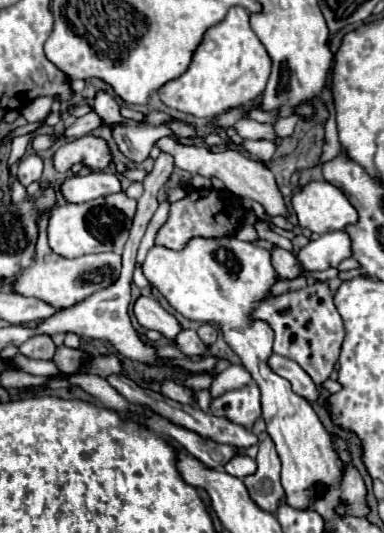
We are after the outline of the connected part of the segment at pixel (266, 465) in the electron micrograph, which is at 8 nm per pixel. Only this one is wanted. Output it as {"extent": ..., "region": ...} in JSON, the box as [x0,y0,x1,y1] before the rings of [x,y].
{"extent":[245,437,285,513],"region":[[[267,437],[259,443],[259,453],[257,453],[257,471],[255,475],[247,475],[245,485],[251,495],[251,499],[263,507],[263,511],[275,513],[279,509],[279,503],[285,501],[285,491],[279,481],[279,457],[275,451],[273,441]]]}

